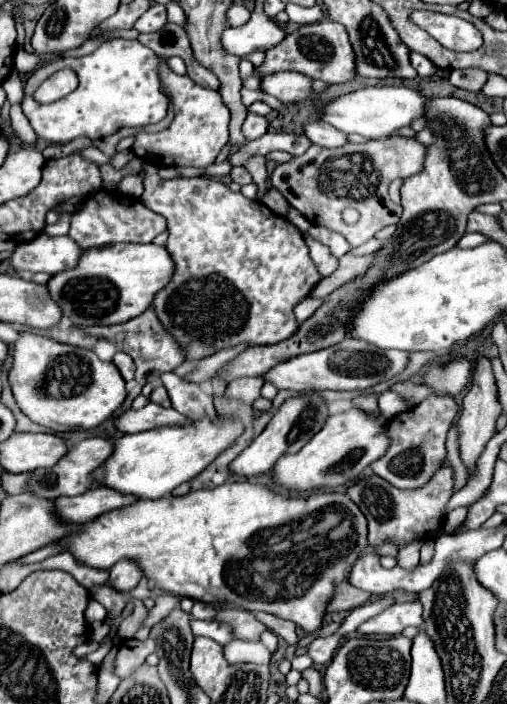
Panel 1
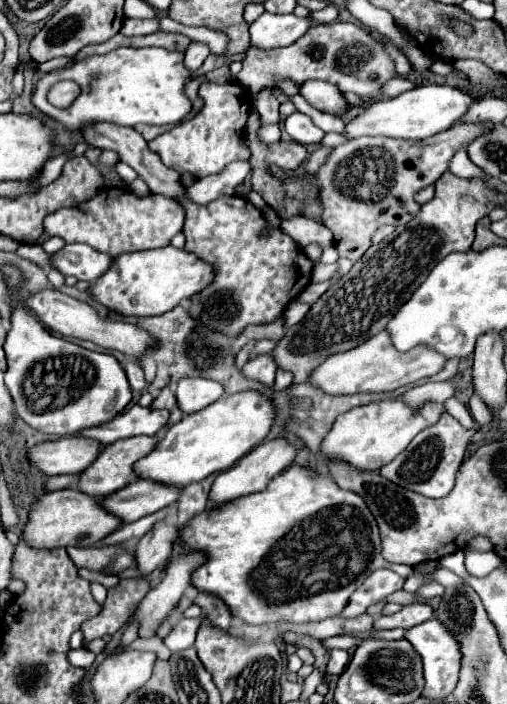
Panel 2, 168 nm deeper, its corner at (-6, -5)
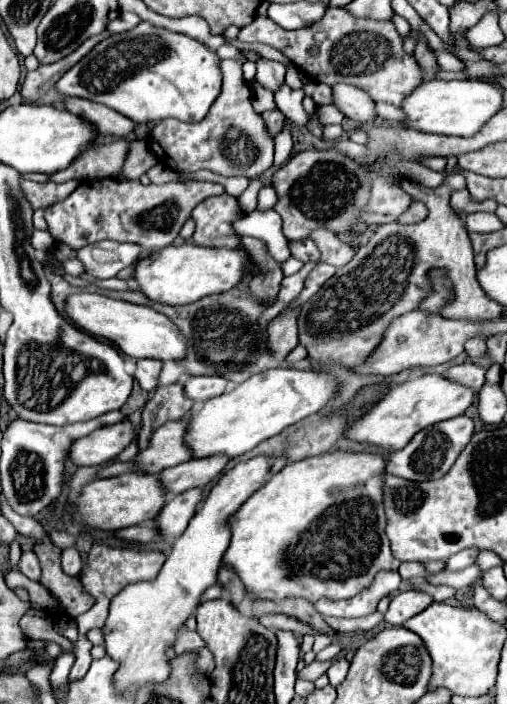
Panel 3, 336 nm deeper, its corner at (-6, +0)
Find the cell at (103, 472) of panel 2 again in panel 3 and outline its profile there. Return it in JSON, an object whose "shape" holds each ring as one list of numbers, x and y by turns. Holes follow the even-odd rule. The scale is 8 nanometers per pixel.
{"shape":[[185,420,167,422,159,426,151,436,149,446,139,450,131,460,137,464,137,472,139,474,159,474,165,468,191,460,191,454,181,444,185,426,187,426]]}

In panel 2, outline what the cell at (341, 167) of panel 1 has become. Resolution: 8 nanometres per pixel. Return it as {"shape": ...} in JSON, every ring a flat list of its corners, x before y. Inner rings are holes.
{"shape":[[461,123,423,141,365,135,335,147,327,163,315,173,315,183,321,189,321,221,333,231,339,257,357,261,371,247,371,235,377,227,409,223,419,211,415,193,433,185,449,169,451,157,461,147,489,131,483,123]]}

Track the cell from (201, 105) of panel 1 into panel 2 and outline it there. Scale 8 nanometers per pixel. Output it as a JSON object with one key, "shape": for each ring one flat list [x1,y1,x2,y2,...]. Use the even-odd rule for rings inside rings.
{"shape":[[205,81,201,83,199,95,205,101,203,109,187,123,179,123,171,131,155,137,155,141,149,143,149,149,155,151,167,167,177,173,191,173,195,177,219,173,233,161,249,161,251,151,245,147,243,127,251,111,251,93,243,91,237,81,225,85]]}

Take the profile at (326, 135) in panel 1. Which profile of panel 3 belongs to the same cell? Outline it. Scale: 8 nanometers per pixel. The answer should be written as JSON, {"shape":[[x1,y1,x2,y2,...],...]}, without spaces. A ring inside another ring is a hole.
{"shape":[[287,84,285,86,281,86,279,90,277,90,277,94,275,94,275,104,277,104,277,108,283,112,283,116,287,118,287,120,291,120,295,126,299,126,299,128,307,128,307,124,309,124,309,116,307,116,307,112,305,112,305,108,301,106,301,100,303,100,303,92,301,90,291,90]]}

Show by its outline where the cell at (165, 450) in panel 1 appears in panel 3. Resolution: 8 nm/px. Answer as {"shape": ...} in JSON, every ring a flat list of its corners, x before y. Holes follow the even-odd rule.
{"shape":[[295,368,267,370,263,374,251,376,243,384,239,384,235,390,203,402,203,406,187,418,187,430,183,436,183,444,191,450,193,458,211,458,211,456,219,456,219,454,223,454,227,458,237,458,237,456,253,450,259,442,279,434,283,428,319,412,325,406,325,402,331,400,333,394,335,394,335,380,333,380,333,376,329,376,325,372,295,370]]}

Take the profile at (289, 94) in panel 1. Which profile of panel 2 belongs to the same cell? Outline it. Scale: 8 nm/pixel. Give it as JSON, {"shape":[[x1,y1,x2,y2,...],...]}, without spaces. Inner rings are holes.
{"shape":[[305,81,301,85,301,95,319,111,343,115,349,109,349,103,345,101,343,93,325,81]]}

